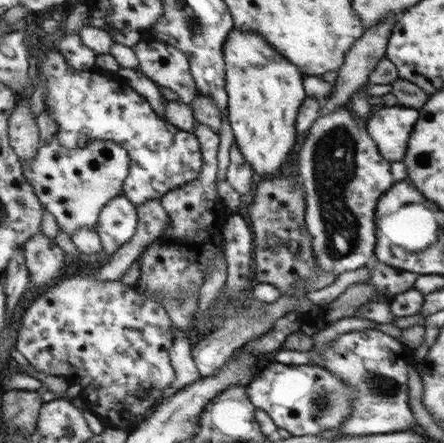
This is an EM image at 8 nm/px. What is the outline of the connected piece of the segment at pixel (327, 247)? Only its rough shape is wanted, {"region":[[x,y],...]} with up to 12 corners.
{"region":[[344,104],[296,162],[318,267],[374,254],[391,162]]}

